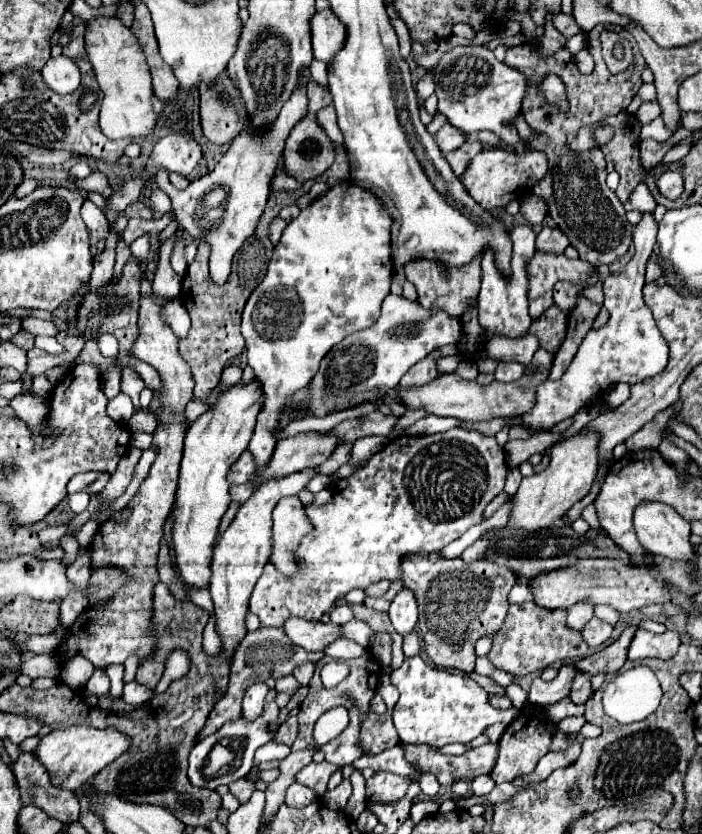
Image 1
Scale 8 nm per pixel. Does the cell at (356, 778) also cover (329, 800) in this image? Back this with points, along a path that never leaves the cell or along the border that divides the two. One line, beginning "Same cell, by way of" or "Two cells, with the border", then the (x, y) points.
Two cells, with the border (344, 813), (344, 810), (346, 809), (346, 804), (348, 803), (350, 796), (352, 795), (352, 787), (349, 778)

